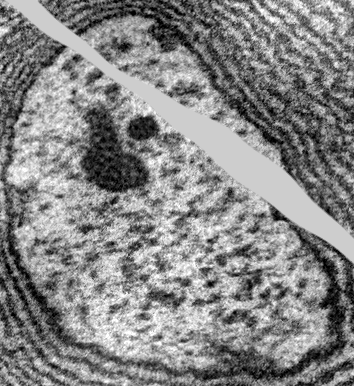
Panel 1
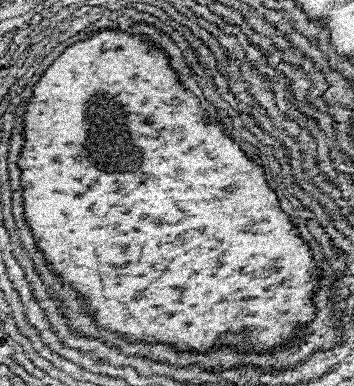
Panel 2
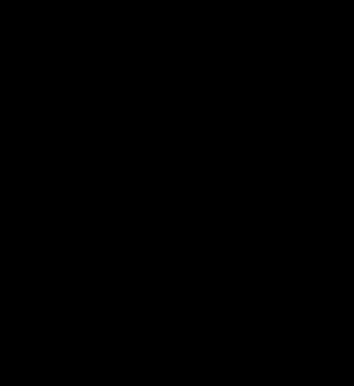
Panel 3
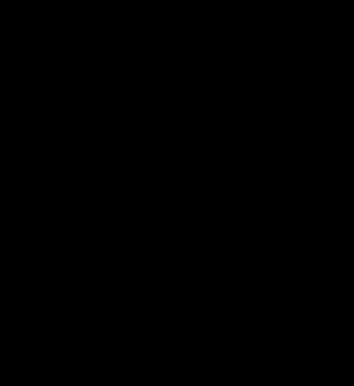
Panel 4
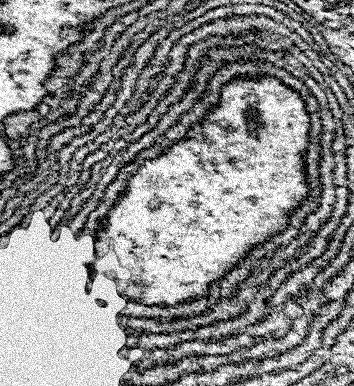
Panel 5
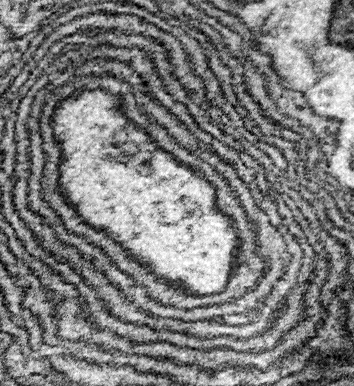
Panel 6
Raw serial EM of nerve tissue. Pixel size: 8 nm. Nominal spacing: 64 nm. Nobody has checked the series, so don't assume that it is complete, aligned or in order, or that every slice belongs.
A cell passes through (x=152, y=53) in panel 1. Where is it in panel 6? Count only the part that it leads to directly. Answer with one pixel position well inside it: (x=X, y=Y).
(x=163, y=214)

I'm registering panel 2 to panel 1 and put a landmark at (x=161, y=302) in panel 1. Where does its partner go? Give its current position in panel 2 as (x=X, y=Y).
(x=168, y=292)

